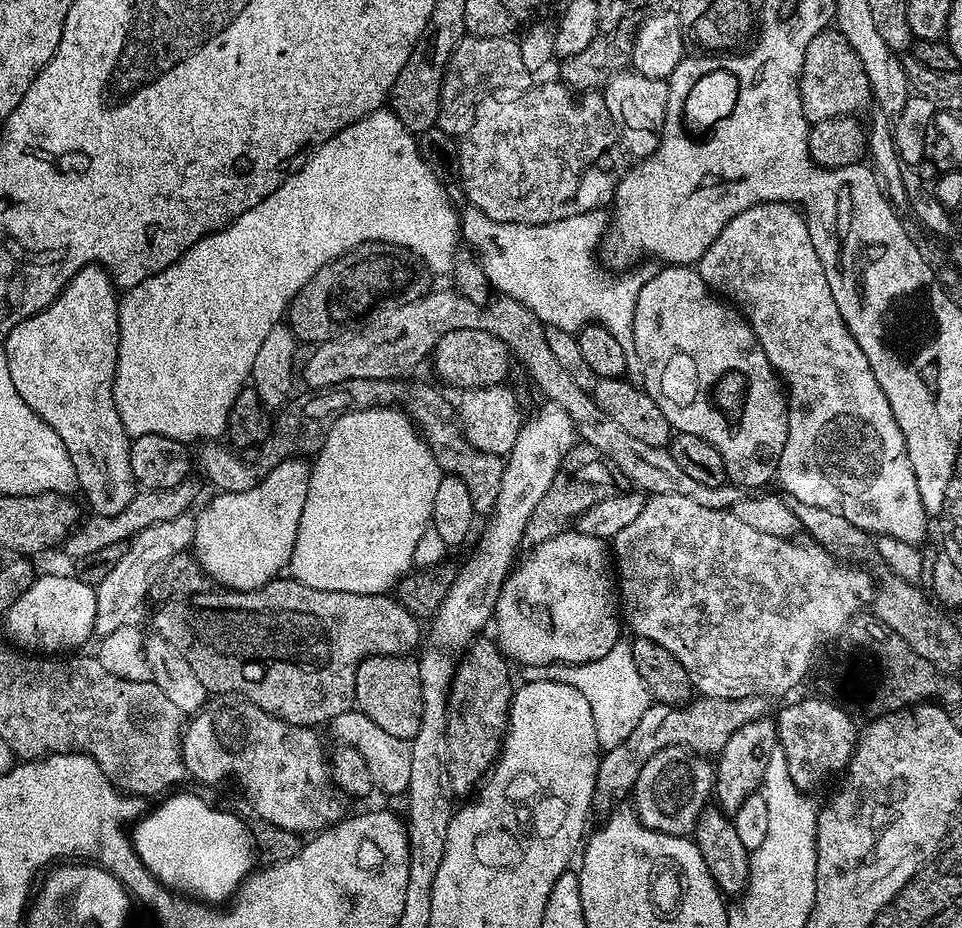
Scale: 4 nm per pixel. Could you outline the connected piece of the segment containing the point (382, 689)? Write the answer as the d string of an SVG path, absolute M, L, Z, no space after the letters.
M411 655L371 656L358 666L355 707L370 722L394 734L394 738L411 741L422 726L422 678L419 663Z

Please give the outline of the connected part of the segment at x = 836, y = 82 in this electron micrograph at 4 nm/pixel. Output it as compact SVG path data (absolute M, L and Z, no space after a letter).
M820 32L811 39L810 46L806 46L800 75L800 101L802 114L809 125L839 116L856 116L867 104L873 103L872 87L864 64L840 32Z

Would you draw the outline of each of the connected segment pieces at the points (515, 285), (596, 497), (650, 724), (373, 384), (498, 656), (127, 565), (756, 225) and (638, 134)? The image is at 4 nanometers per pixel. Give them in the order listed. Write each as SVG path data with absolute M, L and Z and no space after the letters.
M467 205L465 209L460 214L461 239L478 250L478 260L489 283L495 289L497 287L499 293L522 302L547 327L566 330L572 335L593 323L608 329L626 353L625 379L634 386L644 388L646 376L642 371L642 362L634 350L634 307L637 306L638 293L652 276L653 269L642 264L629 270L614 272L616 274L606 270L608 268L601 262L597 250L610 223L607 213L599 208L554 223L524 224L498 223L472 205Z
M583 442L577 443L575 448L568 451L558 474L554 474L554 482L550 482L550 490L546 490L534 514L530 514L530 522L526 522L524 531L524 544L535 546L554 538L565 531L570 521L573 521L581 512L594 506L598 501L605 500L608 496L616 495L618 490L625 487L625 484L624 475L616 471L594 446Z
M700 696L679 706L649 703L646 714L642 714L642 722L634 726L630 738L601 755L596 775L595 807L608 810L617 802L623 801L620 799L635 789L638 774L642 774L642 766L646 766L646 762L650 762L650 758L654 758L654 754L658 754L663 748L687 748L706 757L719 754L726 742L730 742L730 738L738 730L742 730L742 726L746 726L746 722L763 720L769 715L768 704L770 700L766 696L747 696L733 700Z
M354 378L346 385L346 392L356 396L354 402L356 408L374 408L377 406L399 406L403 411L412 417L413 424L420 430L421 436L424 437L428 444L428 449L434 454L434 458L438 462L441 473L457 476L462 478L462 482L466 482L466 490L470 490L470 498L472 499L473 513L483 514L491 513L492 508L498 502L498 492L502 487L502 474L506 463L505 457L488 454L482 450L478 450L478 446L471 444L464 437L464 429L460 427L458 419L458 408L455 403L452 404L439 392L436 388L419 388L416 384L400 384L399 379L395 380L367 380L366 378Z
M483 639L473 640L459 657L456 677L452 680L452 689L448 695L448 741L450 742L448 769L450 786L457 798L467 797L481 783L482 777L492 771L492 765L496 763L500 756L500 749L504 746L504 736L508 733L508 712L512 708L514 691L512 676L508 673L510 664L495 639Z
M185 514L170 518L168 522L158 522L138 535L133 536L127 548L120 553L120 560L95 585L97 598L97 616L95 635L103 638L114 634L123 624L129 623L132 615L140 608L144 599L149 599L154 573L161 564L172 559L180 552L188 552L192 547L192 538L196 533L196 521Z
M755 204L746 210L742 210L742 214L738 214L734 218L730 218L730 222L726 222L726 226L722 230L722 234L718 234L718 238L714 238L714 242L710 242L710 246L706 250L706 254L702 254L702 258L698 262L698 271L700 277L707 282L708 287L713 292L719 294L725 301L731 302L738 306L745 320L748 321L750 327L754 330L754 334L758 338L758 342L762 346L762 350L766 354L766 358L776 369L788 397L788 433L786 434L786 446L782 450L782 458L776 467L776 475L778 477L778 484L781 484L785 489L783 490L787 495L798 498L798 502L806 502L806 506L822 506L831 512L838 512L842 518L846 518L846 522L850 522L854 526L858 526L862 531L876 536L889 536L890 538L898 538L902 542L910 542L917 546L923 545L924 535L928 532L928 520L930 520L929 513L924 511L922 506L922 498L918 494L918 482L914 482L914 470L910 466L910 458L906 454L906 442L902 438L902 430L898 430L898 422L894 418L894 412L890 410L890 402L886 402L886 394L882 394L882 386L878 386L878 380L874 378L874 372L870 370L870 362L866 362L866 354L862 354L862 350L858 346L858 342L854 342L854 338L850 334L850 330L846 326L846 322L842 318L842 314L838 310L838 302L834 300L834 294L830 292L830 282L826 282L826 270L822 270L822 262L818 258L818 245L810 238L810 230L808 223L804 221L801 209L791 204Z
M623 70L609 78L602 89L606 106L612 115L612 123L618 129L619 139L628 147L632 158L652 156L660 145L660 129L668 105L667 79L646 78L641 72Z

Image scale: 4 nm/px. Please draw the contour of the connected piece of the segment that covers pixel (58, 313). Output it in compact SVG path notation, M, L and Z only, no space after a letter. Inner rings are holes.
M88 264L82 270L78 270L78 274L74 274L74 278L68 281L64 289L59 292L53 304L46 306L38 314L18 322L18 326L14 326L14 330L10 330L8 337L2 341L2 350L6 354L6 366L10 366L10 382L14 382L14 390L18 390L22 402L26 402L26 406L30 406L30 410L34 410L34 414L38 414L38 418L46 421L56 431L58 438L62 438L62 446L66 446L70 462L74 462L79 491L81 493L84 491L85 502L92 506L91 511L98 516L113 516L126 510L126 506L138 491L138 485L133 480L130 470L130 454L128 453L130 437L128 431L122 426L122 418L118 414L118 406L114 402L114 390L112 389L112 384L116 381L116 363L120 353L119 313L118 289L111 275L98 264Z

